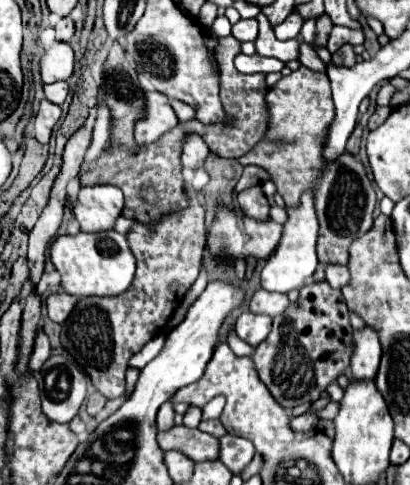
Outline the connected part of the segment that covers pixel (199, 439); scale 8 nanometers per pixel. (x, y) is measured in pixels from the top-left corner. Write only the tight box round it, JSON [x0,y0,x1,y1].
[157,425,221,462]

